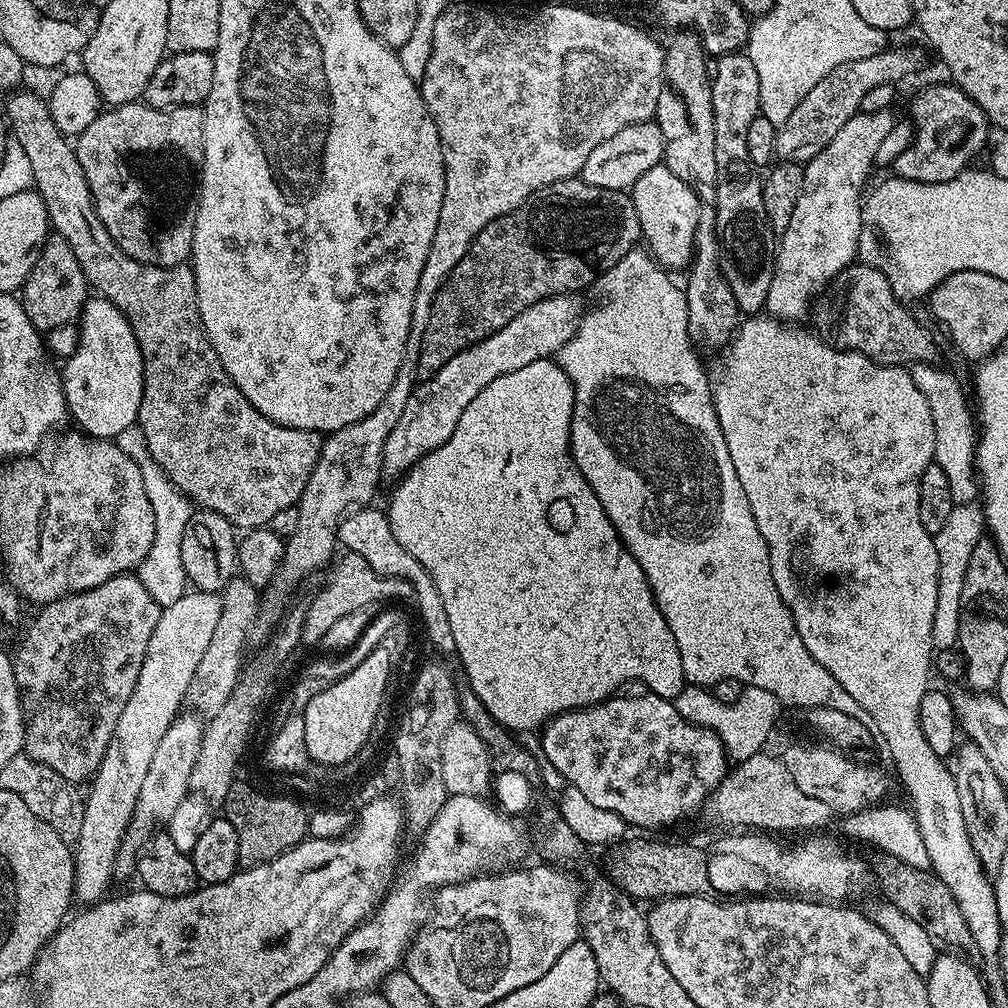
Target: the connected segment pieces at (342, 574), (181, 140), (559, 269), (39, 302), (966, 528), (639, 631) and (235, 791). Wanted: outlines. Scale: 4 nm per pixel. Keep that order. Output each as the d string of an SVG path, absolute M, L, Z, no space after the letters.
M345 551L335 557L331 565L328 582L321 588L320 593L309 602L308 608L303 609L304 621L302 622L301 645L316 644L339 620L368 608L371 604L380 604L383 600L413 599L410 582L402 578L384 577L374 572L373 567L354 552Z
M133 102L118 104L101 111L100 115L94 118L94 122L90 122L90 126L86 126L86 130L82 130L82 134L75 137L74 147L78 166L82 166L82 174L86 176L86 182L90 186L92 204L96 207L98 218L102 218L102 226L106 226L110 238L114 238L116 245L130 258L150 266L173 268L185 263L191 257L194 226L196 225L196 201L200 190L200 167L204 165L203 125L204 109L194 104L178 106L177 108L152 108L143 102Z
M573 178L570 180L559 180L542 190L538 190L534 194L530 194L530 198L523 200L514 211L507 212L505 216L500 216L494 222L490 222L476 235L474 242L468 247L468 252L462 258L462 262L458 262L458 266L454 266L454 270L448 275L446 282L438 290L438 294L430 306L430 322L426 322L426 334L422 334L422 338L420 339L420 353L418 354L418 362L416 363L417 377L421 381L429 380L435 372L442 370L442 366L446 366L446 362L450 362L450 358L454 358L454 354L458 354L462 350L466 350L470 346L474 346L478 342L490 338L490 334L502 330L502 326L506 326L514 318L518 318L518 314L522 314L522 310L526 310L530 306L534 306L551 296L580 294L583 288L588 288L591 284L593 287L601 274L611 270L627 252L637 247L641 243L641 240L638 210L634 210L634 202L627 191L606 190L598 186L590 186L582 179Z
M55 234L49 235L38 254L38 262L34 262L34 270L30 270L22 289L26 318L30 318L37 332L46 334L54 330L54 326L73 323L89 299L90 285L82 274L82 266L78 266L74 250L70 250L70 242Z
M979 503L956 504L950 510L950 519L935 536L938 550L938 606L934 606L932 646L936 652L946 652L957 647L960 638L960 611L962 610L962 582L966 582L966 566L970 554L985 535L984 509Z
M555 359L535 360L530 362L530 366L522 366L522 370L514 370L514 374L502 374L494 378L494 382L490 382L490 386L486 386L486 390L482 390L482 394L478 394L478 398L474 398L466 410L462 410L462 418L458 418L454 434L450 434L450 438L442 442L438 450L427 452L409 472L404 473L397 483L401 484L392 492L392 501L386 507L394 538L398 538L403 549L426 568L426 573L430 574L438 594L442 596L447 621L454 634L454 656L460 659L468 675L467 687L478 696L496 723L512 734L532 732L535 728L537 731L564 712L602 704L619 689L616 688L619 684L628 684L631 680L637 680L644 684L640 686L647 691L670 701L675 701L676 695L686 687L678 642L674 642L674 634L670 634L670 626L666 626L666 618L662 618L662 610L658 610L642 566L638 566L634 554L624 547L606 510L602 510L602 502L598 502L598 494L590 490L590 482L582 478L572 460L568 439L573 410L574 386Z
M237 782L232 785L222 805L223 819L234 826L238 834L238 858L240 868L253 868L271 860L277 860L295 844L301 844L308 836L309 813L296 800L284 796L267 796L248 784Z

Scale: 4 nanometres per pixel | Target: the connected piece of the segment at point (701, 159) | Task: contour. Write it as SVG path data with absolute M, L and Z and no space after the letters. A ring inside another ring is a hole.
M680 30L664 50L664 88L658 98L654 123L662 130L663 163L682 182L693 186L715 185L718 166L714 162L714 102L710 60L704 43L691 30Z

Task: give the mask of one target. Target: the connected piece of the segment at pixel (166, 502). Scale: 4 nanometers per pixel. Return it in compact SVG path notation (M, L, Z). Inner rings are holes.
M139 427L122 430L122 434L118 434L114 439L116 445L142 470L142 486L146 486L146 498L150 498L150 510L154 510L154 546L150 546L150 554L146 554L140 564L138 575L142 586L146 586L146 594L150 594L150 598L154 598L154 602L158 602L161 609L165 609L178 602L178 598L182 598L190 588L188 571L184 568L182 558L182 538L186 534L186 526L192 517L194 505L172 485L166 473L152 461Z

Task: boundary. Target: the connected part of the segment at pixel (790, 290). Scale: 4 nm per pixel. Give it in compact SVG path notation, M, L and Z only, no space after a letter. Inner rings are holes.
M891 111L862 112L850 118L834 138L830 138L830 146L826 146L813 160L803 165L804 181L802 194L798 194L798 202L794 205L794 215L790 218L790 226L779 233L776 250L776 265L770 282L768 297L764 303L767 315L774 320L800 322L808 312L812 299L836 279L836 275L849 268L857 259L856 247L860 244L860 224L862 225L862 197L865 195L864 179L871 174L876 164L878 146L882 146L886 134L890 134L894 117Z

